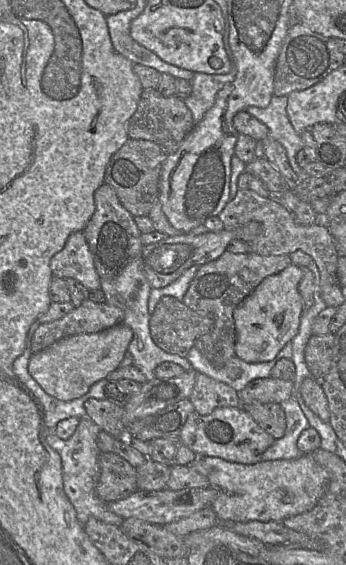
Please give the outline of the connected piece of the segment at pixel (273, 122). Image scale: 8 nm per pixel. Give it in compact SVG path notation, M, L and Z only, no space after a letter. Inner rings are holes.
M273 95L265 108L250 106L246 111L269 129L269 136L278 141L286 150L289 164L299 180L308 177L296 160L297 153L304 147L287 115L287 97Z

